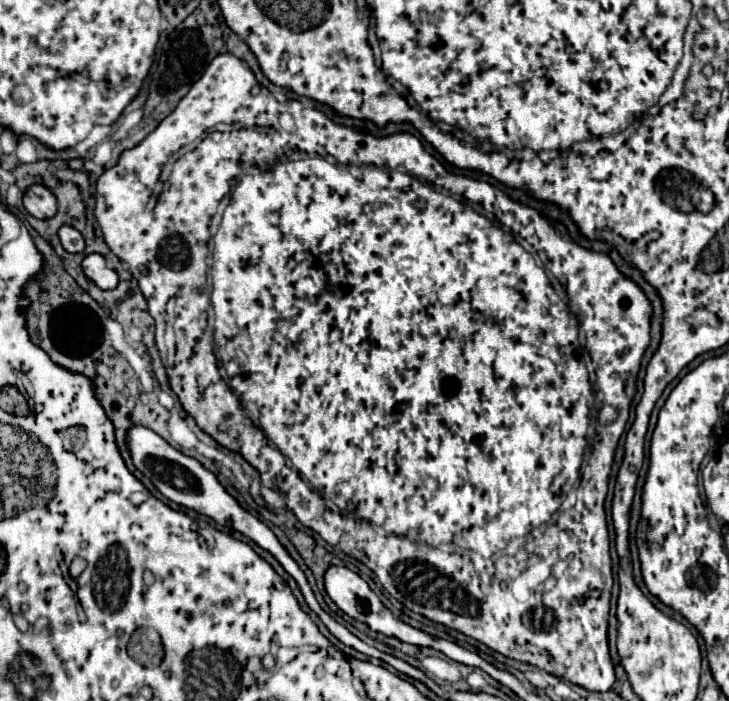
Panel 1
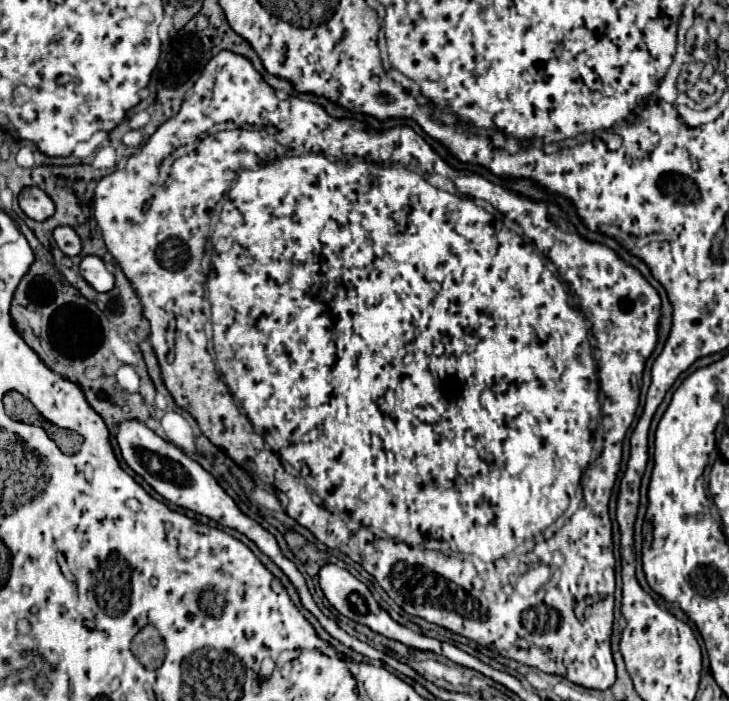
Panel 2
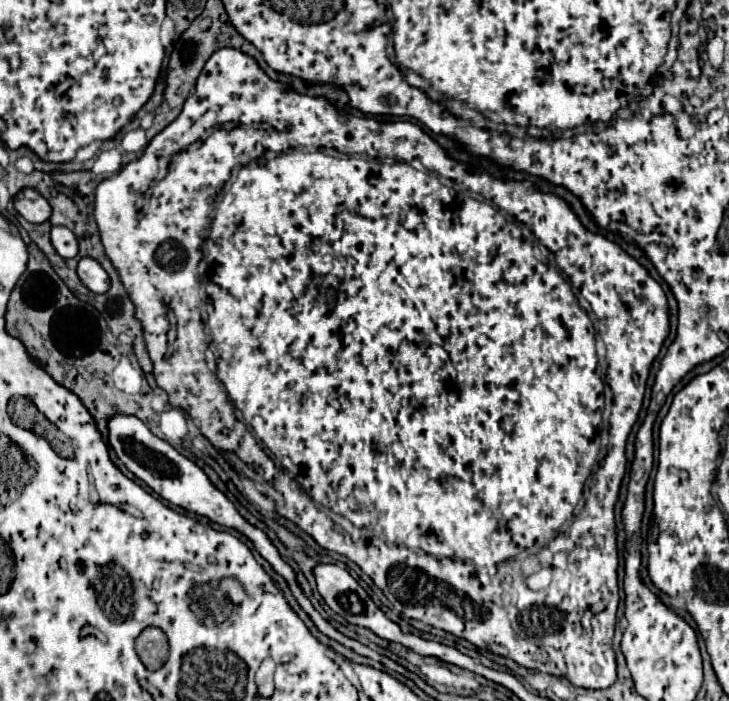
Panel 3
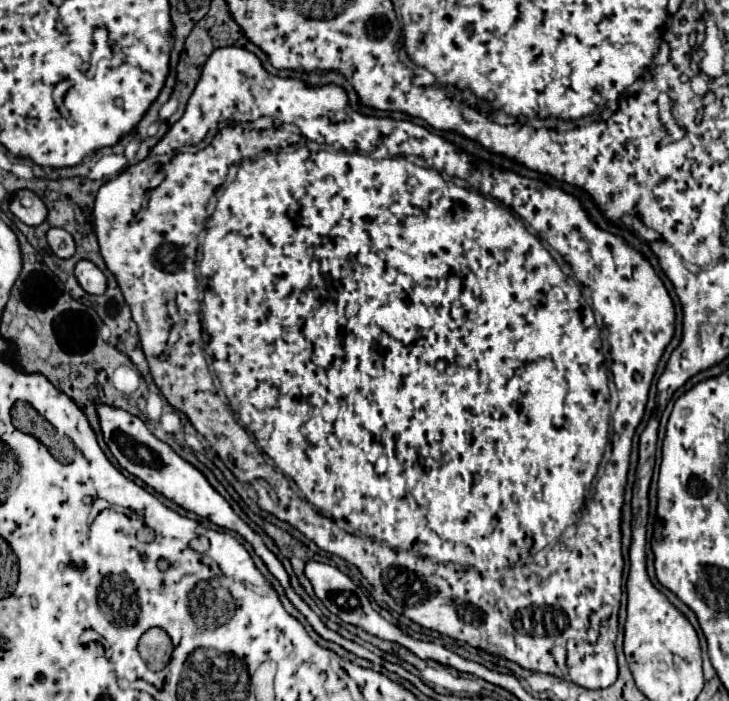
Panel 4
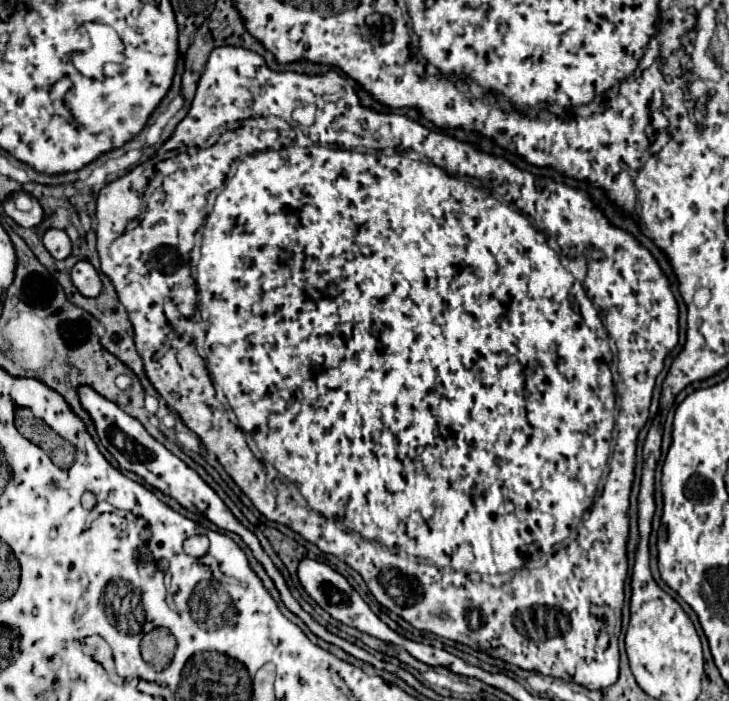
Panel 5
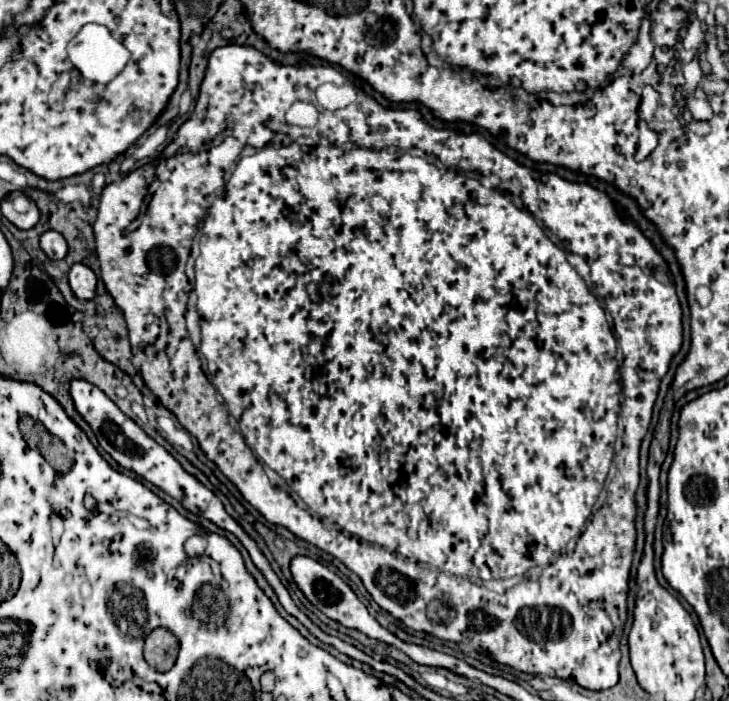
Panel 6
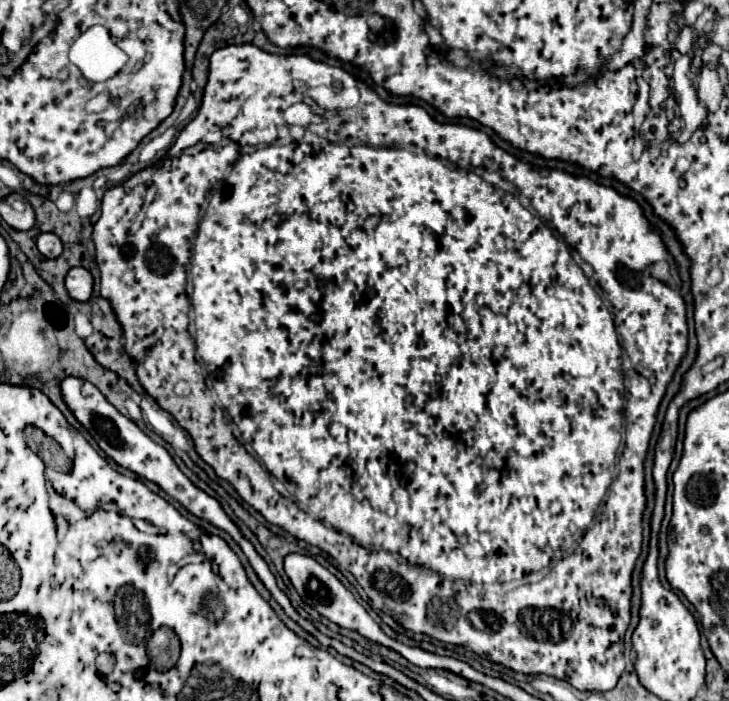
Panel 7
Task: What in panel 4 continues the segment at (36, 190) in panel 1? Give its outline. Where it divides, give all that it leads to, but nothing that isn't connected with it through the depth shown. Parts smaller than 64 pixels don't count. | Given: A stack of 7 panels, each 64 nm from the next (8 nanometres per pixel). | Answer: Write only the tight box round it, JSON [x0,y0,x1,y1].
[10,196,48,226]

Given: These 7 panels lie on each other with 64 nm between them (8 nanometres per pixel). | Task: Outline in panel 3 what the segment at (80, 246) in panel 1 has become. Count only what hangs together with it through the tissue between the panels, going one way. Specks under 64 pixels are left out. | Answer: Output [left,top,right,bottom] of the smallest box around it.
[50,226,78,258]

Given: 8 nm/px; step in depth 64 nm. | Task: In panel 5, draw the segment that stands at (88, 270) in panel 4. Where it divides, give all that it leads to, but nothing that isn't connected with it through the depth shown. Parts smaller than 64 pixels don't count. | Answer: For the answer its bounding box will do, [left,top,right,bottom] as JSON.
[70,262,102,298]

